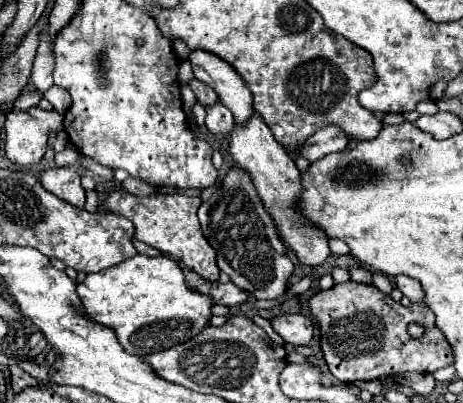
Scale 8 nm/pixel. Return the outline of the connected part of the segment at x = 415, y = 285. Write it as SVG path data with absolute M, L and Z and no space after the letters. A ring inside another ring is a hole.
M396 276L396 278L394 278L394 284L396 284L396 288L398 288L404 296L408 296L412 302L422 302L422 286L420 286L418 280L414 280L414 278L410 278L410 276Z

